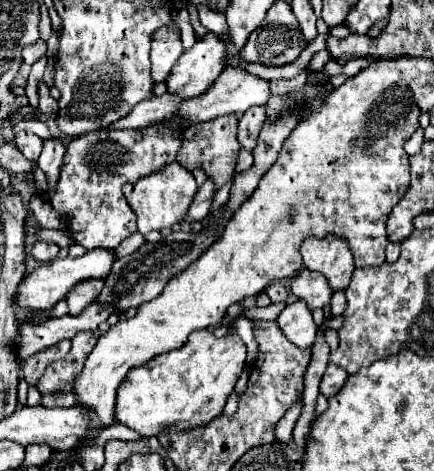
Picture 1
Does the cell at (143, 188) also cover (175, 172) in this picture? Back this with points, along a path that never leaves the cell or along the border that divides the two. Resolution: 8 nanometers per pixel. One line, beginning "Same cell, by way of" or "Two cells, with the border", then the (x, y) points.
Same cell, by way of (163, 186)

